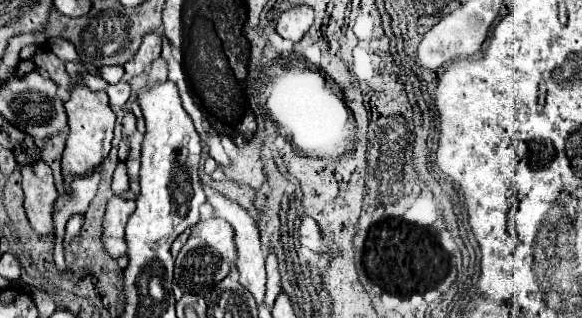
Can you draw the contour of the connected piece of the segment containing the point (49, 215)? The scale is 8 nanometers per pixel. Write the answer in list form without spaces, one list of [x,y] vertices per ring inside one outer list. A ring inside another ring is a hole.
[[[39,160],[31,166],[21,168],[23,192],[25,192],[25,212],[29,212],[31,228],[37,234],[55,234],[55,202],[57,188],[53,184],[51,168]]]

